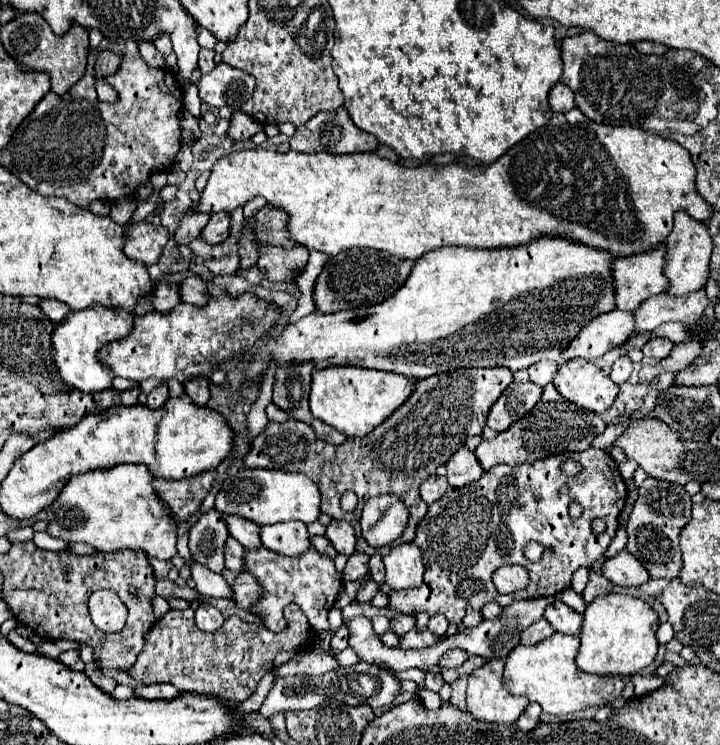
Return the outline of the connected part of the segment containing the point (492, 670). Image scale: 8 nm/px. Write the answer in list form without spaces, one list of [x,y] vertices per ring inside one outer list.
[[[496,658],[476,668],[468,680],[468,712],[490,724],[512,726],[520,714],[526,710],[528,700],[524,696],[512,696],[498,682],[498,672],[502,672],[504,660]]]

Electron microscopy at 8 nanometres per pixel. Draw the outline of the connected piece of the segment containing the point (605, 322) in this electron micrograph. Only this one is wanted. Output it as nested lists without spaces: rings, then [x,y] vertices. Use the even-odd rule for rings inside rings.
[[[612,310],[610,314],[600,314],[594,318],[584,330],[580,330],[578,338],[574,338],[564,352],[564,358],[588,358],[594,360],[608,350],[624,344],[634,334],[634,314]]]

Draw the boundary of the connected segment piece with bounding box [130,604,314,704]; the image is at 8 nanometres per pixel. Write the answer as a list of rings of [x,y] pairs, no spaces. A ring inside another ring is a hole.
[[[296,604],[288,605],[285,610],[288,626],[282,632],[270,632],[264,624],[250,624],[238,616],[226,618],[220,630],[202,632],[194,624],[194,610],[170,610],[164,618],[152,626],[146,634],[146,644],[130,670],[130,676],[144,684],[168,682],[180,692],[200,692],[222,696],[230,702],[244,702],[256,690],[258,680],[272,670],[272,662],[282,650],[302,648],[314,638],[312,628],[304,612]]]

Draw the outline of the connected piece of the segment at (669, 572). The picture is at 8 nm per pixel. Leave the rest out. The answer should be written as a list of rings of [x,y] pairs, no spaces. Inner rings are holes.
[[[646,478],[638,488],[638,500],[626,524],[628,544],[626,550],[634,554],[650,572],[652,578],[678,578],[680,572],[680,530],[690,522],[690,494],[684,486],[670,484],[656,478]]]

